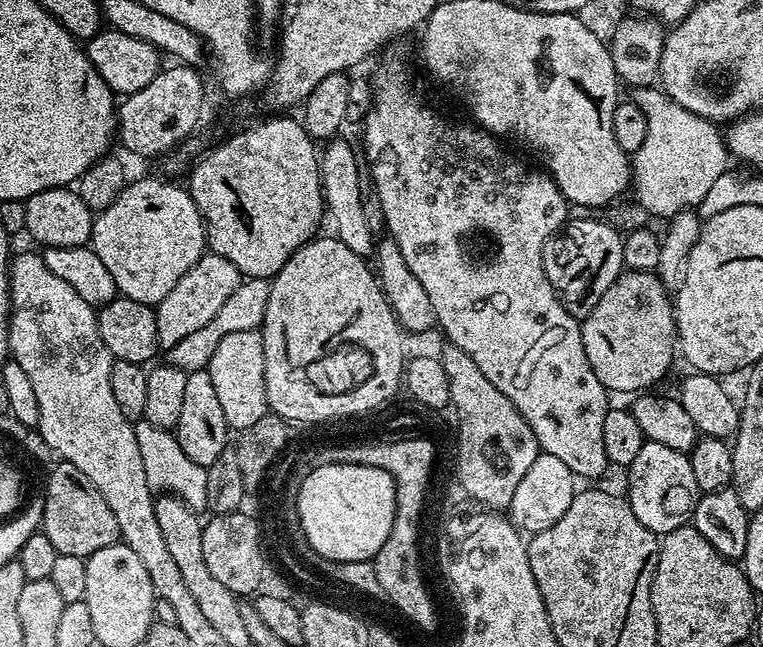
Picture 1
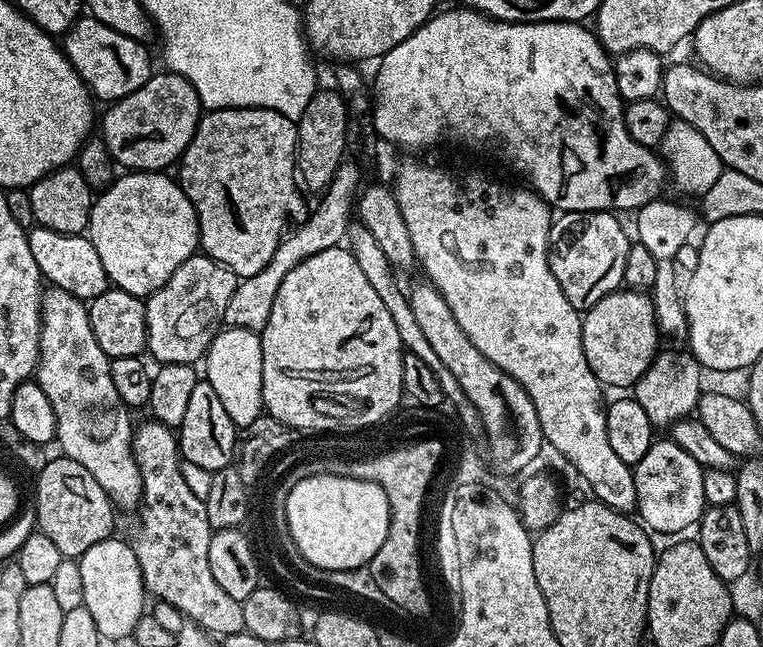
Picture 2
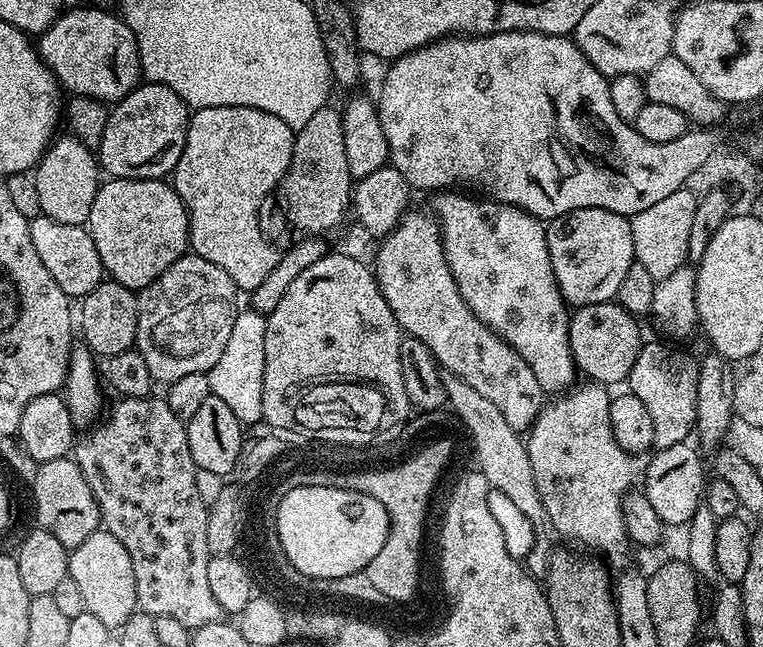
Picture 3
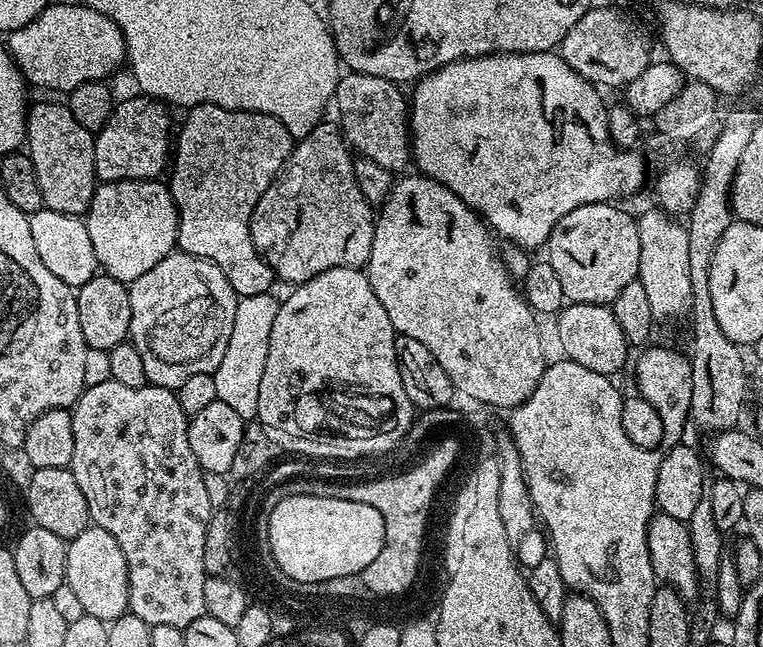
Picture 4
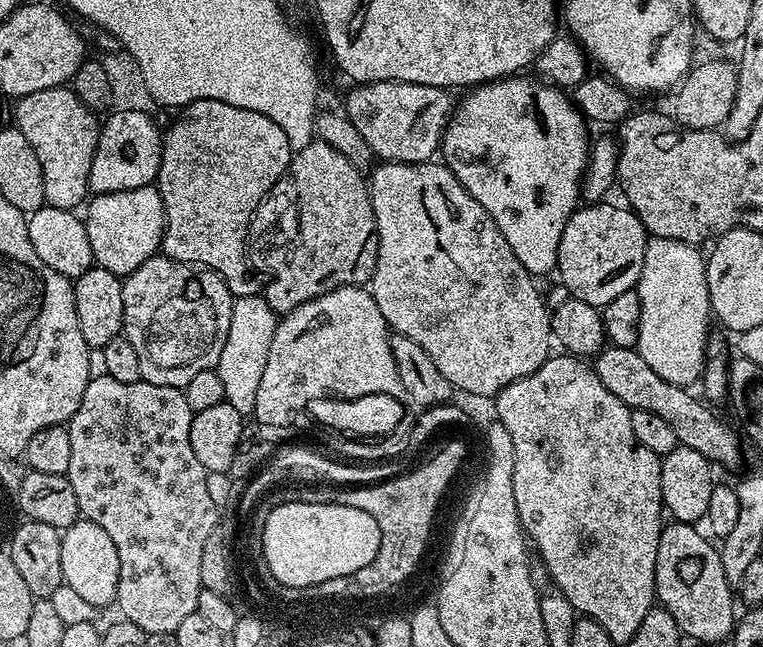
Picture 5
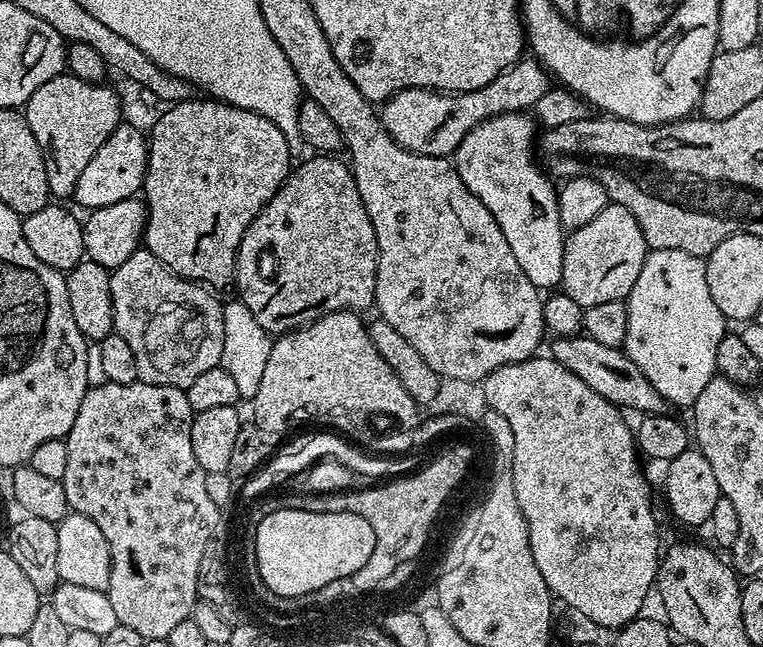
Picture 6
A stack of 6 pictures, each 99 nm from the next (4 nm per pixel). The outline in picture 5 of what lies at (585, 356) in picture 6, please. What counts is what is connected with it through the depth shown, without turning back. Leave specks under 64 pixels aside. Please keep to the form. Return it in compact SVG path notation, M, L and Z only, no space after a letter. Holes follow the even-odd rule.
M605 346L596 353L594 367L598 378L602 378L602 386L606 386L614 398L622 398L628 408L650 410L650 414L658 414L658 418L663 418L674 429L676 439L683 447L698 450L698 454L702 454L702 458L706 458L713 466L739 466L741 437L738 432L736 437L735 430L723 424L699 395L691 396L687 387L666 382L666 378L658 378L658 374L646 366L646 358L642 358L635 348Z

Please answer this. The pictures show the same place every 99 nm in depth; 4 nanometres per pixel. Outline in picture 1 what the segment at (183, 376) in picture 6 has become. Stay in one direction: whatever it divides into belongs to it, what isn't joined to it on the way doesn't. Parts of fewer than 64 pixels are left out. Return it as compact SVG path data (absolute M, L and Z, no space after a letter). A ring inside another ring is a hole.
M215 254L201 256L194 266L190 266L190 270L186 270L186 274L182 274L182 278L178 278L174 290L170 290L170 294L155 305L160 348L172 348L182 342L182 338L194 334L194 330L206 326L206 322L210 322L210 318L214 318L214 314L218 314L219 308L226 303L226 298L238 290L241 282L242 277L234 262L226 262L226 258Z

